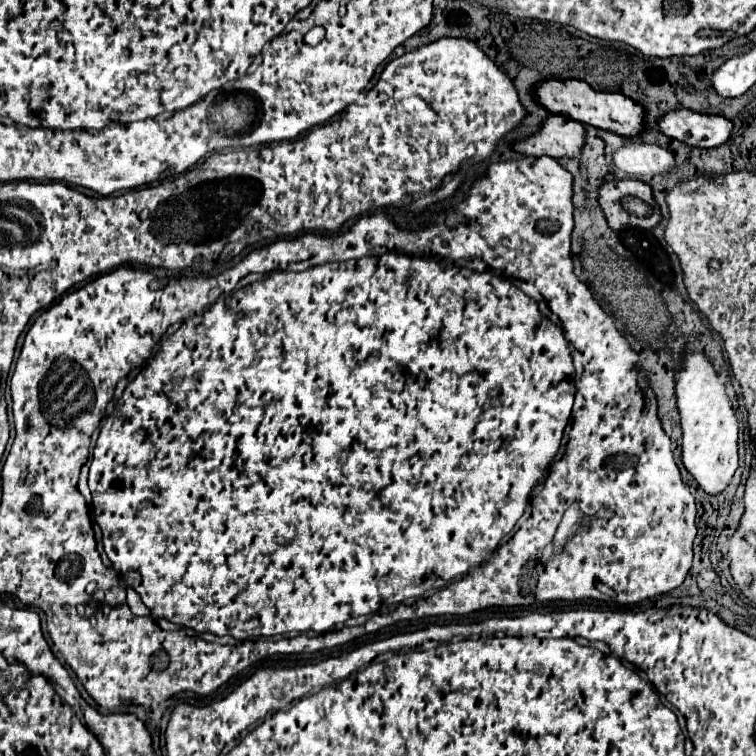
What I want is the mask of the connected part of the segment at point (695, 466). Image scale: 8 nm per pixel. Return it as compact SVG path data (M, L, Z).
M686 346L686 360L676 372L676 406L682 424L682 462L708 494L720 494L738 468L738 422L728 402L724 382L708 358Z

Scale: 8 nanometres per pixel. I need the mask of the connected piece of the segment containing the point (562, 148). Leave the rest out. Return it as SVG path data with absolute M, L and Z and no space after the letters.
M550 116L546 120L546 124L542 126L542 130L536 134L536 136L530 136L526 140L520 140L516 142L516 150L526 154L526 156L552 156L552 158L578 158L582 156L582 148L586 146L586 138L588 138L588 132L586 132L586 126L578 120L566 120L566 116Z

